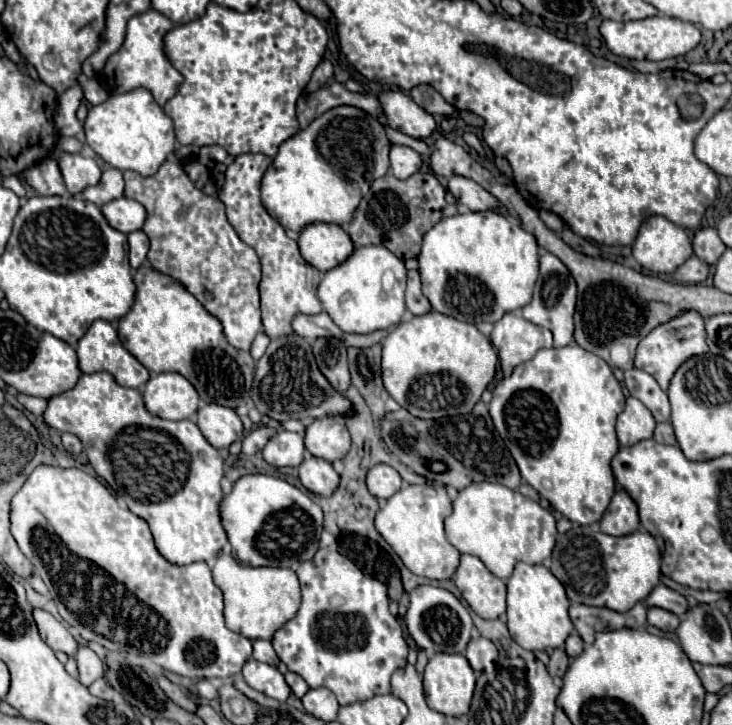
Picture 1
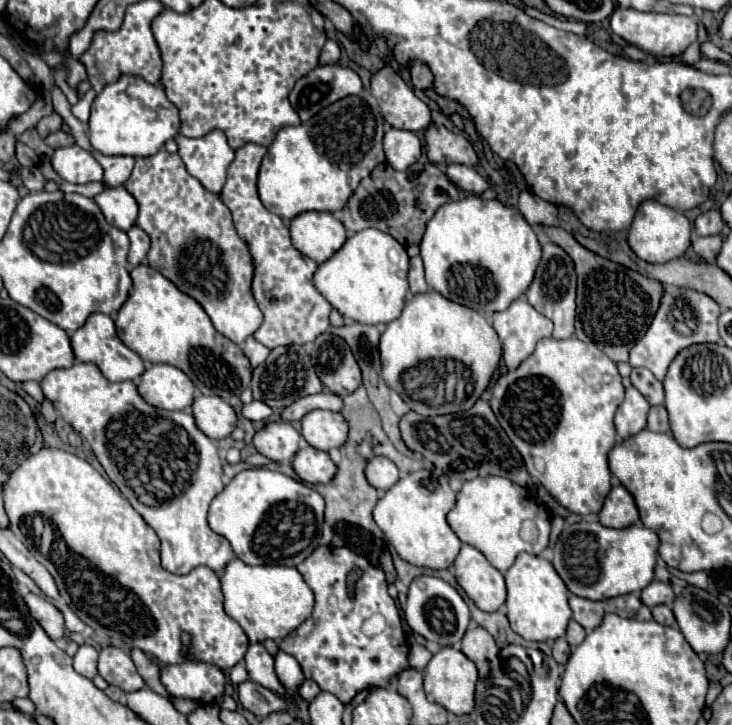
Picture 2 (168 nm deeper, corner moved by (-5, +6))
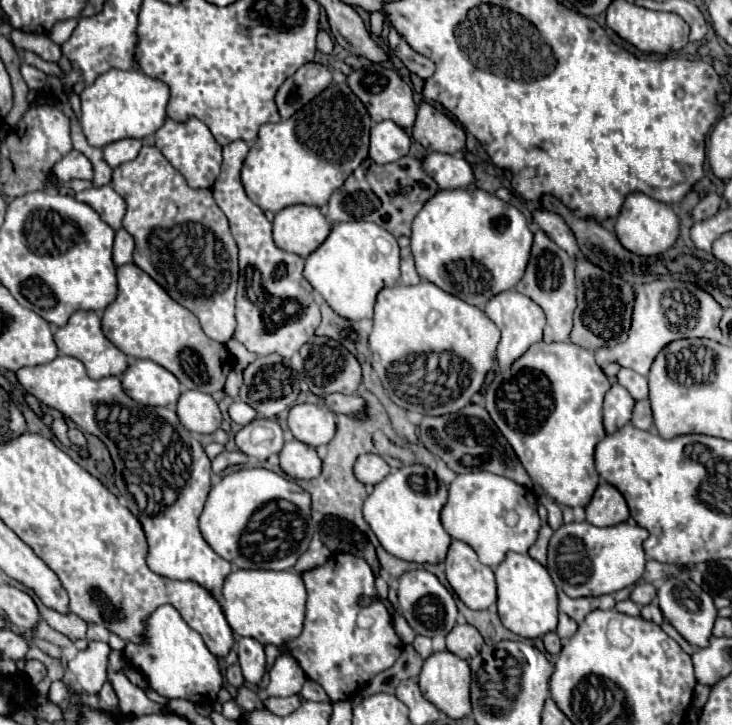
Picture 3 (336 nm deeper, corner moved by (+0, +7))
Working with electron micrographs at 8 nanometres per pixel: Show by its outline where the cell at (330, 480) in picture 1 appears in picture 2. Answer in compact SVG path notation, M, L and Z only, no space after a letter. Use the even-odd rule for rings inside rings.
M303 447L293 457L293 469L301 481L307 483L329 483L335 477L335 463L329 459L325 451L315 447Z

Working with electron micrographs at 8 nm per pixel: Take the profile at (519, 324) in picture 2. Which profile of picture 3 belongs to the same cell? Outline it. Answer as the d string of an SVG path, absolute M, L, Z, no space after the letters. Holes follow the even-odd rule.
M506 290L506 294L498 294L498 298L492 298L486 304L486 316L500 328L502 338L498 344L498 366L500 370L508 370L534 342L542 340L542 330L546 324L544 312L538 304L534 304L524 294L518 294L516 290Z

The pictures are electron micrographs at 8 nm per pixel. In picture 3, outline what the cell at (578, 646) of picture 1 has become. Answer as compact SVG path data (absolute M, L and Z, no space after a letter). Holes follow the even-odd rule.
M560 614L560 620L558 620L558 628L556 628L556 634L562 638L562 642L568 642L578 630L578 624L566 616L566 614Z

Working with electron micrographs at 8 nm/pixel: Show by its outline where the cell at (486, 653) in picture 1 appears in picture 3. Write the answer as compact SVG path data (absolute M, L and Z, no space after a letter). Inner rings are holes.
M464 624L464 626L456 626L446 636L446 646L448 646L448 650L452 654L456 654L456 656L460 656L464 660L470 660L484 646L484 638L482 638L482 634L474 626Z

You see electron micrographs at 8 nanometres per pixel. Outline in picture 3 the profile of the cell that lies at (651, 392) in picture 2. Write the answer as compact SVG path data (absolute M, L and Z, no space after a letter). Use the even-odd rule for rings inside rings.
M620 368L618 384L622 384L632 394L634 400L646 400L648 398L648 380L634 370Z

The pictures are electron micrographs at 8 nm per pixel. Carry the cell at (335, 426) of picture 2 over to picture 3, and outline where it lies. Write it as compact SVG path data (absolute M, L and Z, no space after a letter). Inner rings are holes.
M296 404L288 414L288 428L294 438L308 446L328 444L336 434L336 414L324 404Z

